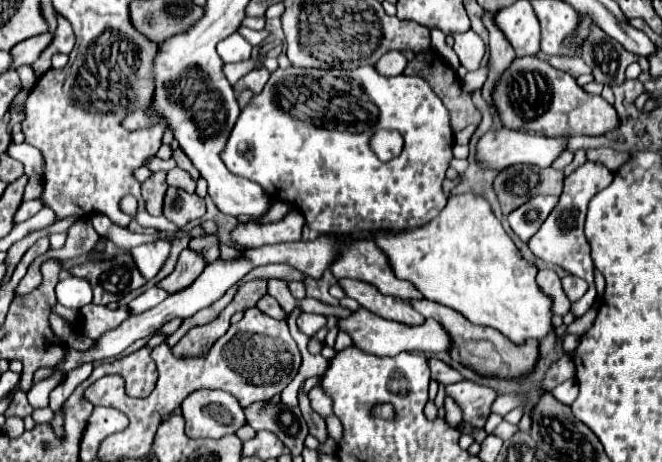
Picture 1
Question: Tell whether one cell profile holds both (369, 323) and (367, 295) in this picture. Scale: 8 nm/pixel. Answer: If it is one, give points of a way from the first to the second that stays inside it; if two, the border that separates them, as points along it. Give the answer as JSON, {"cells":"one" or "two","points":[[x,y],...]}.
{"cells":"two","points":[[361,307],[382,318],[387,318],[394,322],[403,322],[407,325],[418,325],[425,318]]}

